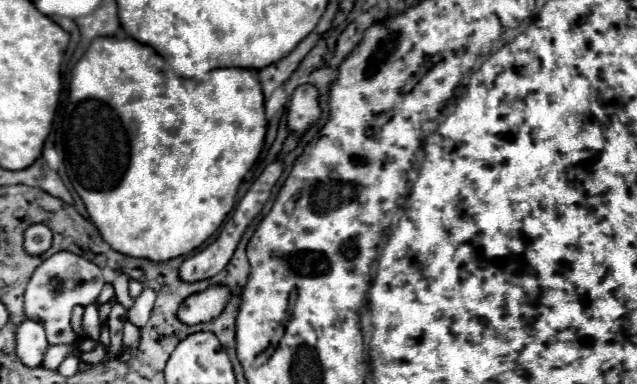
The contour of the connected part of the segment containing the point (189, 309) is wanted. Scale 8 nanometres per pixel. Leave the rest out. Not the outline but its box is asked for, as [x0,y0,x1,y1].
[176,286,228,326]

